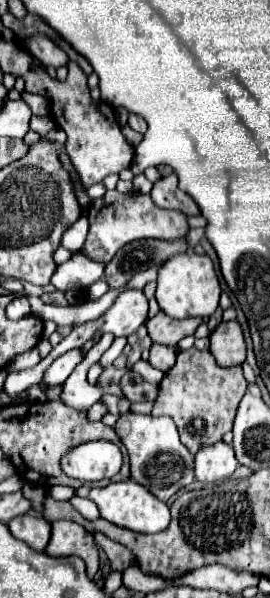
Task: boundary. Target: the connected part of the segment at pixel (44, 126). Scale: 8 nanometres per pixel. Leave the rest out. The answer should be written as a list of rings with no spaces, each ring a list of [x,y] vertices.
[[[32,116],[30,118],[30,130],[34,130],[34,132],[38,132],[38,134],[46,134],[46,132],[50,132],[52,128],[54,128],[56,124],[54,124],[54,120],[50,118],[50,116]]]

